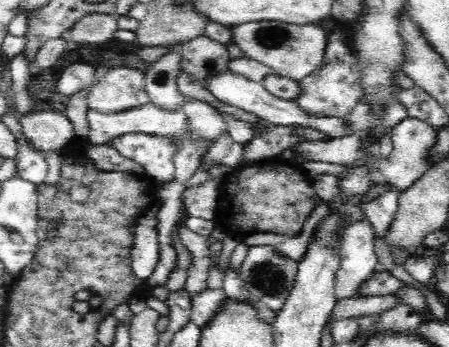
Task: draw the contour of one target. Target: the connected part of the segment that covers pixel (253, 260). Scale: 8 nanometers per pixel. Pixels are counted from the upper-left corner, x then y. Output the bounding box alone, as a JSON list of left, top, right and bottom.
[239,246,297,312]

